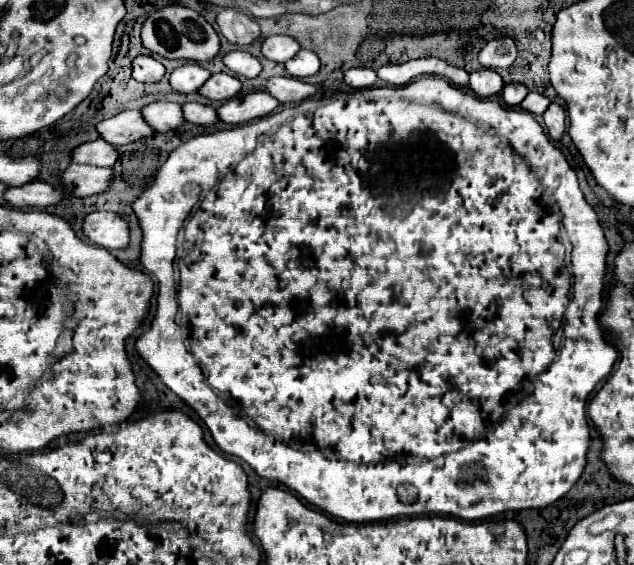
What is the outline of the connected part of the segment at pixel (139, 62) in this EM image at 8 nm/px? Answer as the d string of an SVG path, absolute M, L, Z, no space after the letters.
M138 55L132 59L132 77L142 83L154 83L164 77L166 69L162 63L158 63L154 57Z

